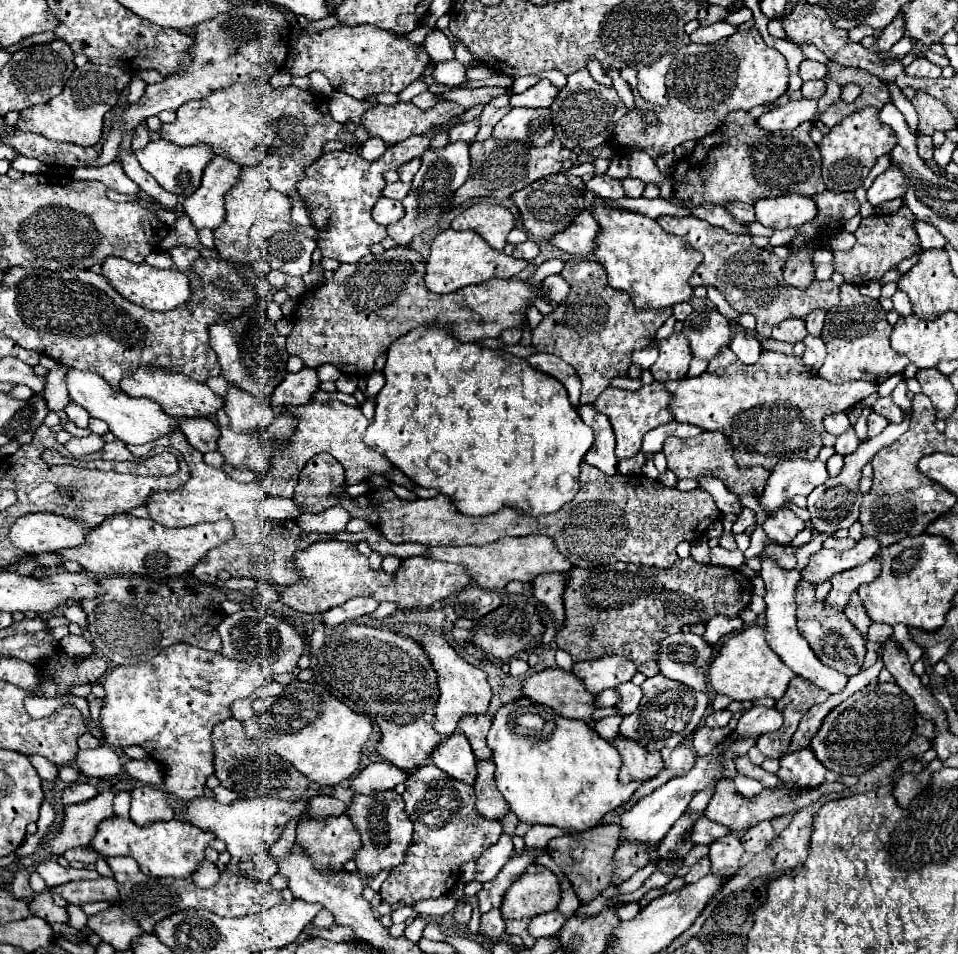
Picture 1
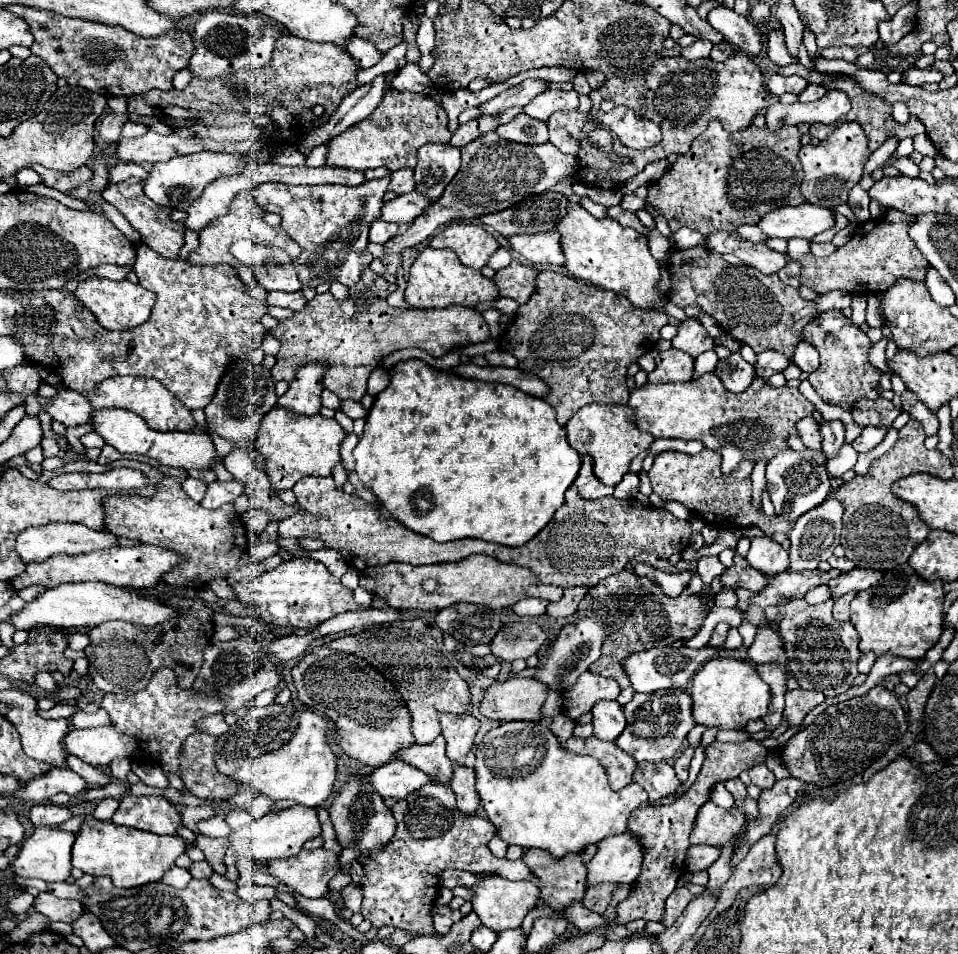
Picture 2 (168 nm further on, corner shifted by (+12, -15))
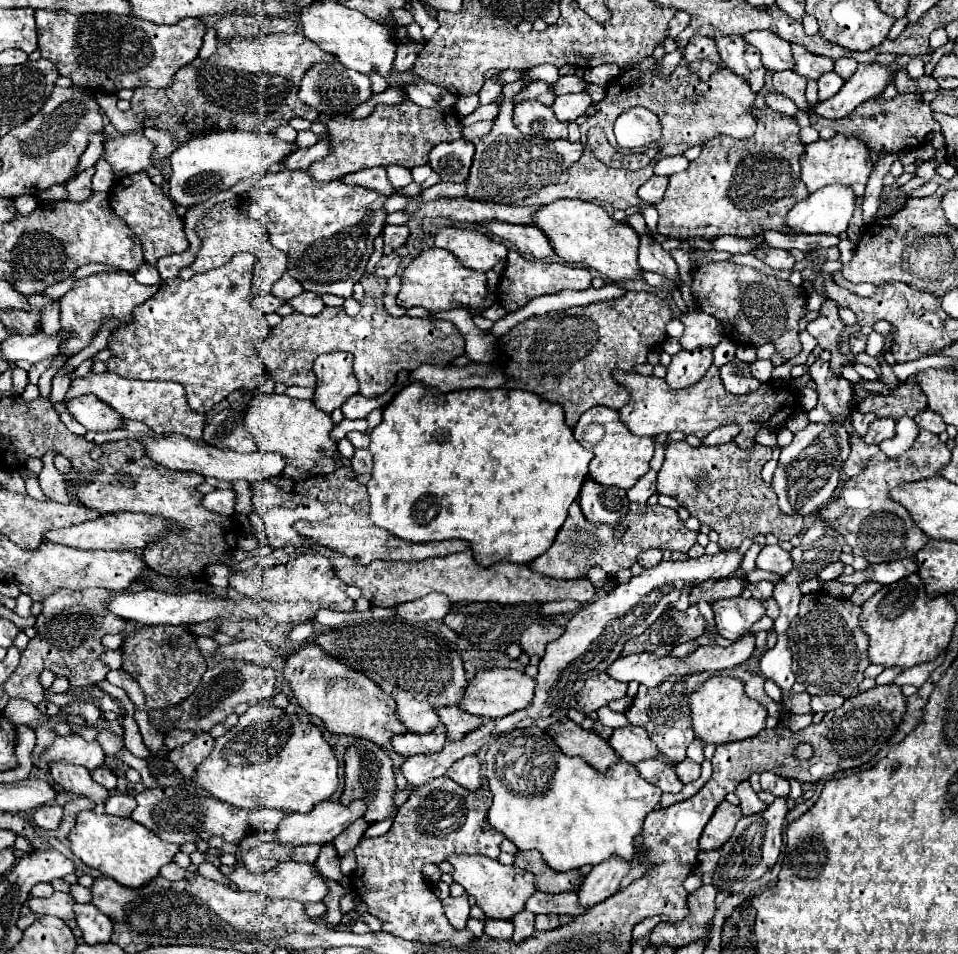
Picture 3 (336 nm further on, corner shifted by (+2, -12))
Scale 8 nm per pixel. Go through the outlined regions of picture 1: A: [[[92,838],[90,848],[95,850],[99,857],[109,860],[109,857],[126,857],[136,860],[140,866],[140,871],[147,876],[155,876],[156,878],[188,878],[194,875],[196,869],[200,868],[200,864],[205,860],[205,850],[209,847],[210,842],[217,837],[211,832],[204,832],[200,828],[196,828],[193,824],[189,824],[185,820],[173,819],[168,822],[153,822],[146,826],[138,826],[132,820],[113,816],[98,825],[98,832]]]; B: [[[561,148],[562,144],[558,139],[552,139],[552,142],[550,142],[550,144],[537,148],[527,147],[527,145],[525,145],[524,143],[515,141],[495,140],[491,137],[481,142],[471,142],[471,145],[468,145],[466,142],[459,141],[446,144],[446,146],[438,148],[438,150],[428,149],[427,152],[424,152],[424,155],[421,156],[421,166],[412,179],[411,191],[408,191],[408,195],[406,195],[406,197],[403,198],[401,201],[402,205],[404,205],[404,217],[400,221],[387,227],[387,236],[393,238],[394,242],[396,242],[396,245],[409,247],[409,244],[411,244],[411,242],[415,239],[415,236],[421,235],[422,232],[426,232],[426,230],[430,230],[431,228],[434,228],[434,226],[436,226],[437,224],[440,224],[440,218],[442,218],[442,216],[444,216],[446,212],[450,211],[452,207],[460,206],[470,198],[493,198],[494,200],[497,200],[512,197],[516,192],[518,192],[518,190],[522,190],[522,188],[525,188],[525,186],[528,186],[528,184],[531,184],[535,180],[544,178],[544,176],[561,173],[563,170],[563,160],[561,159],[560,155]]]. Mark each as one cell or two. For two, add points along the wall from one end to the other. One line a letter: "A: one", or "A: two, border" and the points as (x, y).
A: one
B: two, border (469, 145), (469, 174), (467, 179), (453, 194), (450, 203), (451, 207)

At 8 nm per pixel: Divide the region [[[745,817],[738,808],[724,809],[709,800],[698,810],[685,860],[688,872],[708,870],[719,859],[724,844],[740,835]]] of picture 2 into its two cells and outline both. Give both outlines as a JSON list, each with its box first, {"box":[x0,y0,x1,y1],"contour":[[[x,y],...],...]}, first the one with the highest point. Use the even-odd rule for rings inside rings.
[{"box":[691,800,745,847],"contour":[[[709,800],[698,810],[691,834],[691,845],[721,847],[733,837],[740,835],[745,826],[745,817],[738,808],[724,809]]]},{"box":[686,845,721,873],"contour":[[[691,845],[686,854],[686,870],[691,873],[708,870],[719,859],[721,851],[721,847],[711,845]]]}]

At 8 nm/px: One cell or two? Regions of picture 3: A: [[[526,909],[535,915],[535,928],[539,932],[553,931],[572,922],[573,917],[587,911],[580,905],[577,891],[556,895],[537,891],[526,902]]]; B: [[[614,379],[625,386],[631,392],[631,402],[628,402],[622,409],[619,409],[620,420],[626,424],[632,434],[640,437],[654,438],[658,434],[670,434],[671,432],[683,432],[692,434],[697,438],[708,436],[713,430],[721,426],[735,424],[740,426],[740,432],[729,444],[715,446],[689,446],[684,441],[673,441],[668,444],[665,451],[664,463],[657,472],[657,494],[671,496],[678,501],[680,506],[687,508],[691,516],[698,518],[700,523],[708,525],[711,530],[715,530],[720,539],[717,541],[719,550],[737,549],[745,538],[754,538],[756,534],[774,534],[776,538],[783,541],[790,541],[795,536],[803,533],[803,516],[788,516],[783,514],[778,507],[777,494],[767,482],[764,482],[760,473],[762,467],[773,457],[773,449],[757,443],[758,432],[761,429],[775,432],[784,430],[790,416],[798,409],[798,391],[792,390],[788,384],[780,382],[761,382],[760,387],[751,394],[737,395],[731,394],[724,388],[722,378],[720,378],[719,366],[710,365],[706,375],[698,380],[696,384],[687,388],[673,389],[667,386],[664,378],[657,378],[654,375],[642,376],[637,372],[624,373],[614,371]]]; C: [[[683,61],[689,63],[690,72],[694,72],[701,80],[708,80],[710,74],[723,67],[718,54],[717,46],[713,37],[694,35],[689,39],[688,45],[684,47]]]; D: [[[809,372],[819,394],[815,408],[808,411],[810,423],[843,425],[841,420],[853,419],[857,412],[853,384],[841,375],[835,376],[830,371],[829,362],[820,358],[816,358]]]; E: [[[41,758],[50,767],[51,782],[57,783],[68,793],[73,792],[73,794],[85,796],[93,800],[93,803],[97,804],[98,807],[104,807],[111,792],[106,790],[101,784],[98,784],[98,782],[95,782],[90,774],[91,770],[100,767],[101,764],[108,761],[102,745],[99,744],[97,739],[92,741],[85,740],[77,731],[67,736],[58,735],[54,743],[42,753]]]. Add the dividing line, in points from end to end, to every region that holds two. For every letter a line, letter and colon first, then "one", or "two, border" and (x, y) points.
A: two, border (535, 915), (540, 913), (568, 913), (573, 916)
B: two, border (756, 442), (749, 450), (742, 450), (731, 443)
C: two, border (720, 61), (706, 58), (689, 63)
D: one
E: two, border (49, 764), (56, 758), (68, 759), (72, 763), (84, 766), (89, 771)

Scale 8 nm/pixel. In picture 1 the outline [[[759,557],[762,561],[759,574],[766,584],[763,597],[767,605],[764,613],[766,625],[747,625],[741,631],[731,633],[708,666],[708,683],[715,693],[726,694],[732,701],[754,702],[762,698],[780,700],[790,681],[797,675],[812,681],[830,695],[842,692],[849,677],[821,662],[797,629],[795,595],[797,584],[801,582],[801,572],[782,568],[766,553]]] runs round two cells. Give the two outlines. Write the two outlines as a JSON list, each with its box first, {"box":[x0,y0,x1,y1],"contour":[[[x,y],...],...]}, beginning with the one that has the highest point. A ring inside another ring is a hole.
[{"box":[759,553,849,695],"contour":[[[766,553],[761,554],[759,557],[762,561],[762,569],[759,571],[759,574],[766,584],[766,593],[763,598],[767,605],[764,618],[766,620],[766,640],[769,648],[772,648],[780,656],[782,662],[801,678],[812,681],[819,688],[826,690],[830,695],[842,692],[848,684],[849,677],[821,662],[814,655],[808,642],[804,640],[803,636],[800,636],[799,629],[797,629],[797,604],[795,595],[797,584],[801,582],[801,572],[797,569],[787,570],[786,568],[782,568],[775,559],[769,557]]]},{"box":[707,625,797,701],"contour":[[[747,625],[741,631],[731,633],[707,669],[707,679],[713,691],[726,694],[732,701],[760,700],[772,698],[775,701],[784,696],[790,681],[797,676],[782,662],[780,656],[769,648],[765,626]]]}]

